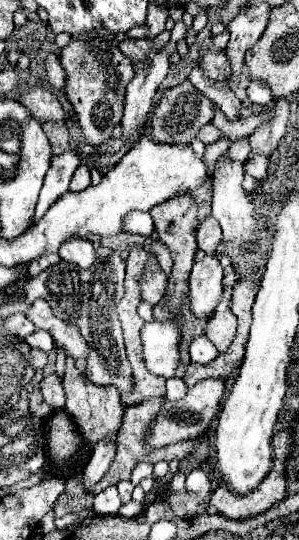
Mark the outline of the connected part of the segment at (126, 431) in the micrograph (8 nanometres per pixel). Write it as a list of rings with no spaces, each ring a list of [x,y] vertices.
[[[161,397],[161,399],[149,399],[149,401],[143,401],[141,405],[131,407],[131,409],[125,411],[125,415],[123,415],[123,423],[121,423],[121,429],[119,429],[119,453],[117,453],[113,465],[109,467],[107,475],[105,475],[97,485],[93,485],[91,489],[87,489],[89,495],[97,495],[97,493],[101,493],[101,491],[107,489],[107,487],[117,485],[119,481],[127,481],[127,479],[131,479],[131,471],[135,469],[137,463],[143,463],[143,461],[145,461],[145,463],[157,463],[157,461],[183,459],[185,455],[191,453],[191,449],[195,447],[197,439],[193,439],[193,441],[179,441],[179,443],[173,443],[173,445],[167,445],[167,447],[161,447],[161,449],[147,449],[147,443],[143,441],[143,439],[145,439],[145,433],[147,433],[151,421],[155,419],[155,415],[157,415],[157,411],[161,409],[163,403],[165,403],[165,397]]]

